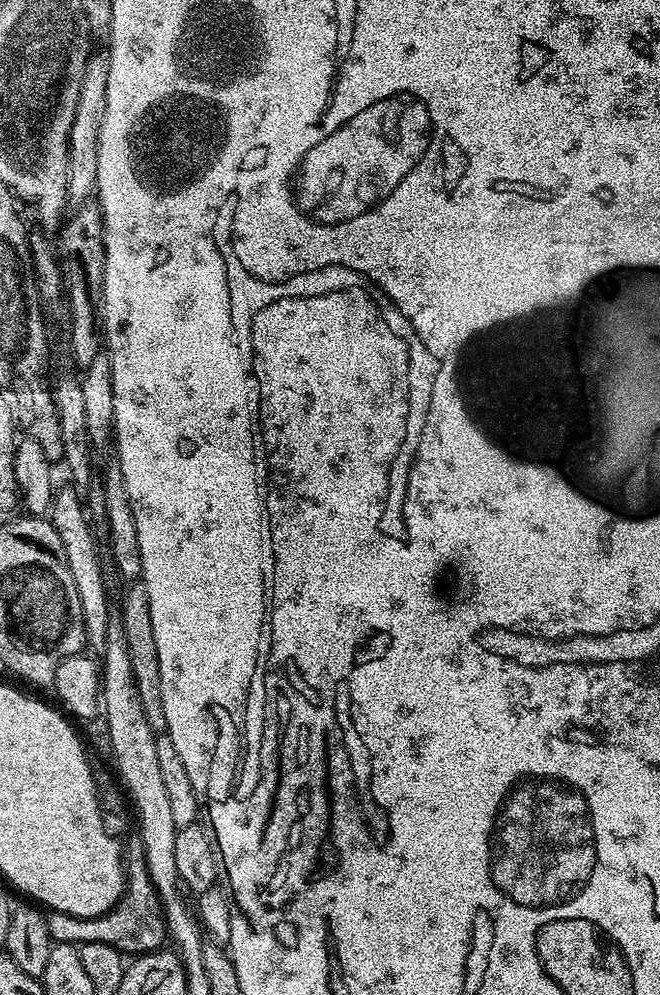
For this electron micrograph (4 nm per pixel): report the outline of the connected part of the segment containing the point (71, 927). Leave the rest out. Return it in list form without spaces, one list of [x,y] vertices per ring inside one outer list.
[[[132,834],[123,841],[121,860],[124,864],[125,890],[119,902],[106,914],[94,917],[68,915],[51,911],[46,917],[48,933],[53,943],[75,944],[105,942],[114,946],[125,956],[147,955],[159,951],[167,941],[163,904],[158,898],[146,866],[145,847],[138,834]]]

